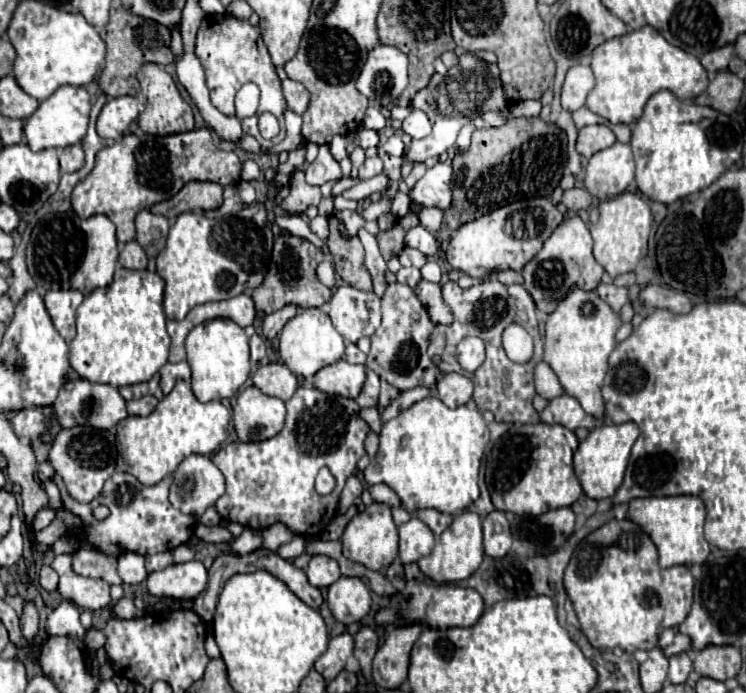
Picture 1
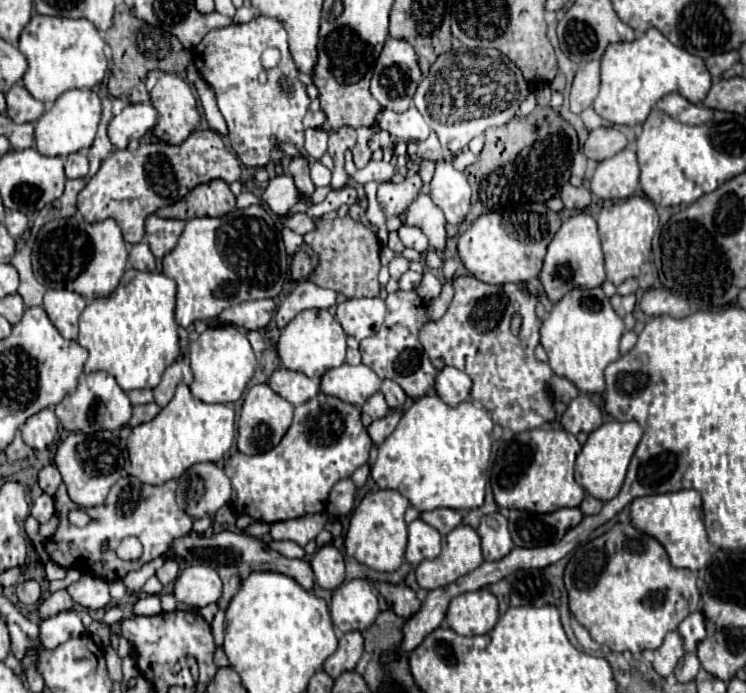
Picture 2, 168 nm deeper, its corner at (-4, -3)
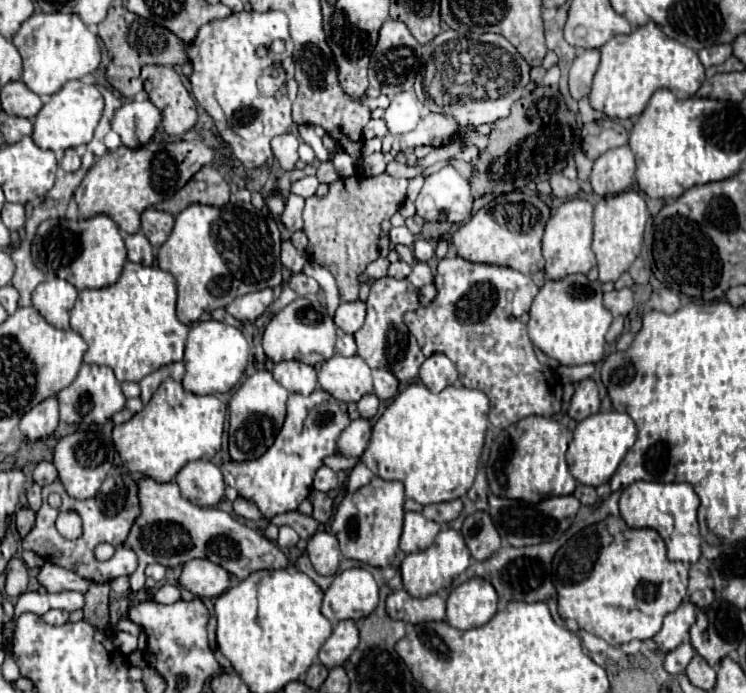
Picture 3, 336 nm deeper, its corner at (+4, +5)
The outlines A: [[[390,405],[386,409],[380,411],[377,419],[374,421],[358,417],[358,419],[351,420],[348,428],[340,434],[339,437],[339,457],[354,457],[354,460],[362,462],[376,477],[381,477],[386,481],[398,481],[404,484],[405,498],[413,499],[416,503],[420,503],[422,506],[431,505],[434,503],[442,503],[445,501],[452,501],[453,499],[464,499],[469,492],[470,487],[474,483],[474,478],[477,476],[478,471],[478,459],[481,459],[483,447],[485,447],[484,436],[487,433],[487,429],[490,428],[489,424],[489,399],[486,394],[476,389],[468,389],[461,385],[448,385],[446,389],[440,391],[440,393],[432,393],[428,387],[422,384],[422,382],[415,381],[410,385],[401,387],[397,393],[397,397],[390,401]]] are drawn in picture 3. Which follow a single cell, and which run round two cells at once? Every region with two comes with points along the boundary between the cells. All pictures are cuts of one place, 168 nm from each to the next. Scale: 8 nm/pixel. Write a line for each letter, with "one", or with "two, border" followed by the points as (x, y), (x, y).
A: two, border (373, 421), (371, 439), (363, 453), (356, 459)

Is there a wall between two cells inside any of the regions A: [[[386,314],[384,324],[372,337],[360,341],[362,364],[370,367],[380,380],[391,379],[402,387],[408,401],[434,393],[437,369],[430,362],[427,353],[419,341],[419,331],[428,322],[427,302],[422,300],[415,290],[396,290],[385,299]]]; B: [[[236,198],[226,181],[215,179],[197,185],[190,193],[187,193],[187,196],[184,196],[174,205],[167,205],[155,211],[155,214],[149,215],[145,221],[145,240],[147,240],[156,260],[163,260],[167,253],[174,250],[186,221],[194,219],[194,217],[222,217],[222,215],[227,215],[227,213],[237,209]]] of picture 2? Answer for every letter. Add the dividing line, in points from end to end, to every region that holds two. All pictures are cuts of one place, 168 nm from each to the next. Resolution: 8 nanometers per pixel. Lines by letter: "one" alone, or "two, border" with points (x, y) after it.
A: one
B: two, border (154, 214), (181, 219), (184, 222)

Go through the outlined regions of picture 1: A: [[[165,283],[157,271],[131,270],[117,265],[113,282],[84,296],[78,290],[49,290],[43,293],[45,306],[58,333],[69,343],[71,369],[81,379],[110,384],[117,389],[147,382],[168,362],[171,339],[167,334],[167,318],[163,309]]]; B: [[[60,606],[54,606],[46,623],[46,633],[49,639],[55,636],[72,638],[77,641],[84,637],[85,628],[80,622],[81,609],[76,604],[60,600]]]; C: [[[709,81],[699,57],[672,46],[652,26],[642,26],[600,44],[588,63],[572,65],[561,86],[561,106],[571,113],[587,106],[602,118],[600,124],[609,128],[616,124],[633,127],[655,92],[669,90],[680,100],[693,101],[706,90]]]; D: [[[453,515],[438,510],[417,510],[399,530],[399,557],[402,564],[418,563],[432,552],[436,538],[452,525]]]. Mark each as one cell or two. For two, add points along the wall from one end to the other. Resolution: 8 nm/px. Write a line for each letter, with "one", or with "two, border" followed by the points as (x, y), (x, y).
A: two, border (85, 296), (77, 306), (75, 312), (76, 333), (69, 343)
B: one
C: two, border (588, 63), (594, 76), (594, 85), (586, 96), (585, 105)
D: two, border (415, 514), (426, 526), (436, 537)

